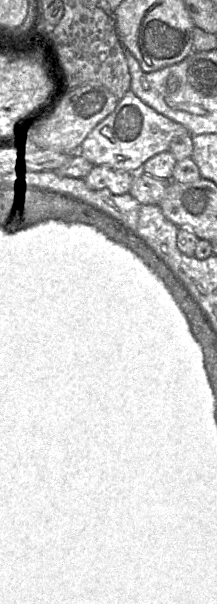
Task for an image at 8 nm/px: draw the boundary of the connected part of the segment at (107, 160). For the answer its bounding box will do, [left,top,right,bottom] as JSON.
[78,90,189,173]

